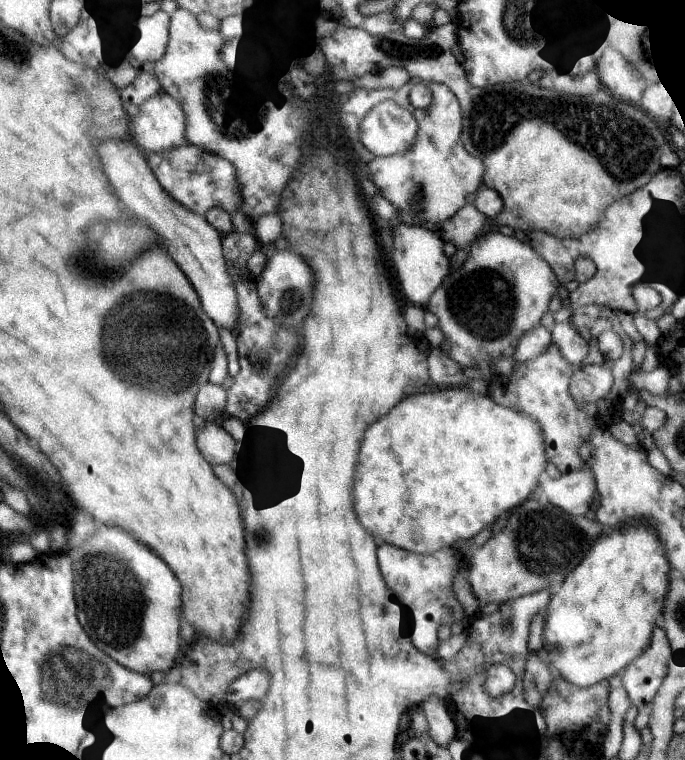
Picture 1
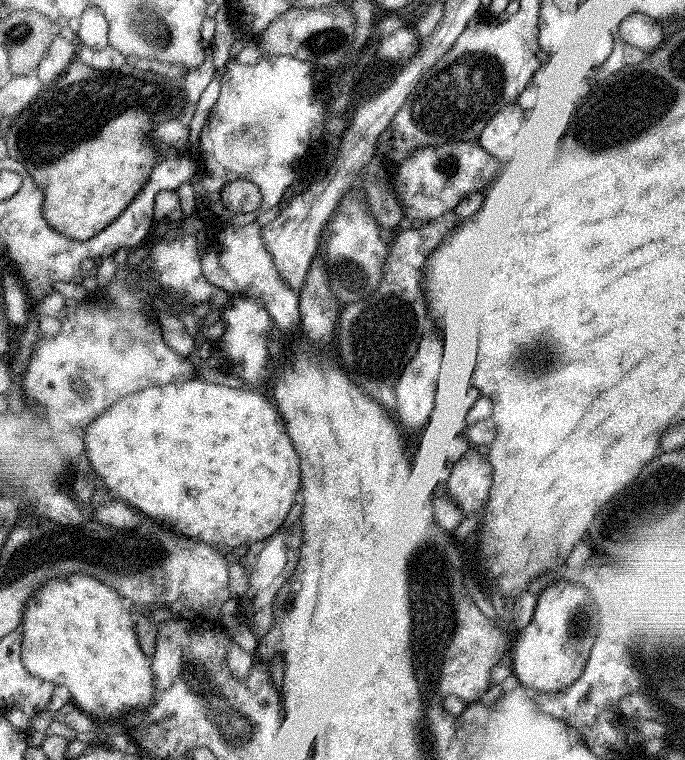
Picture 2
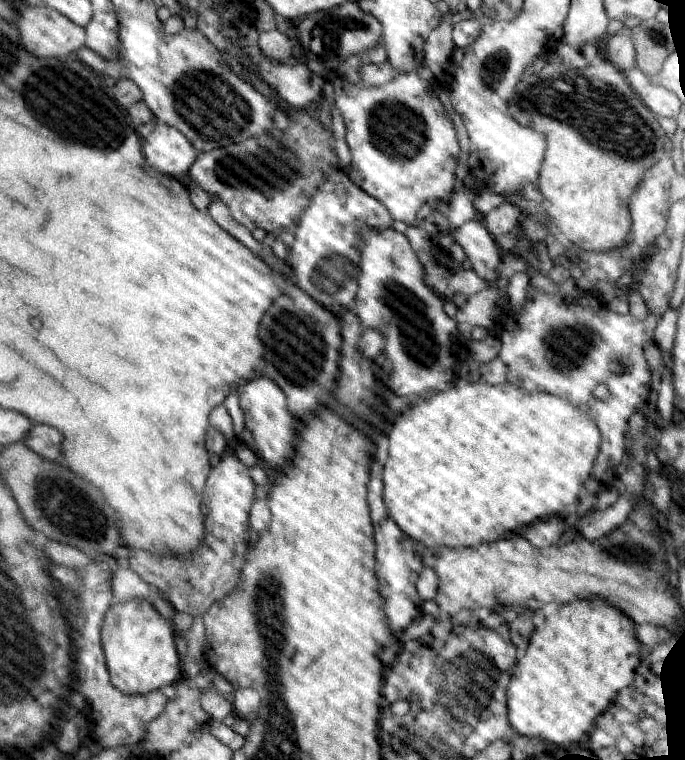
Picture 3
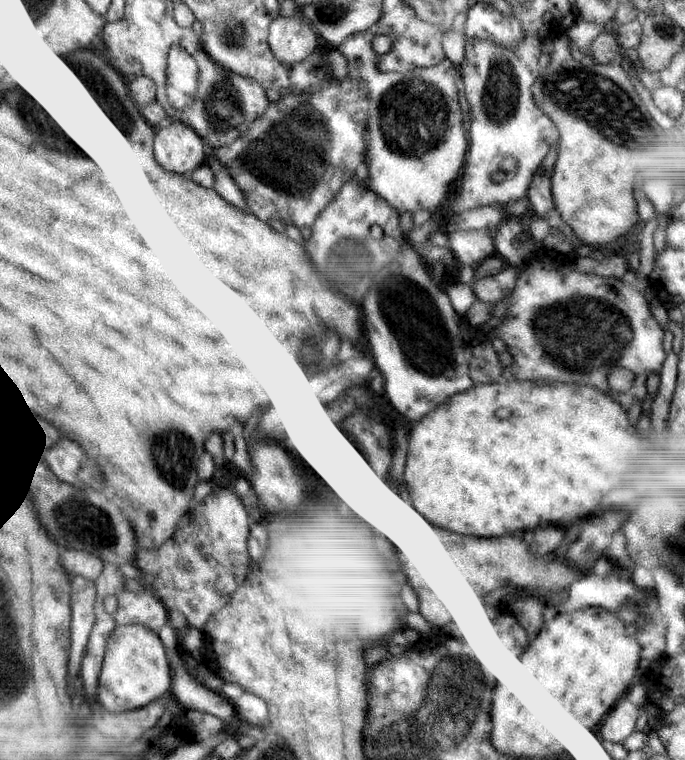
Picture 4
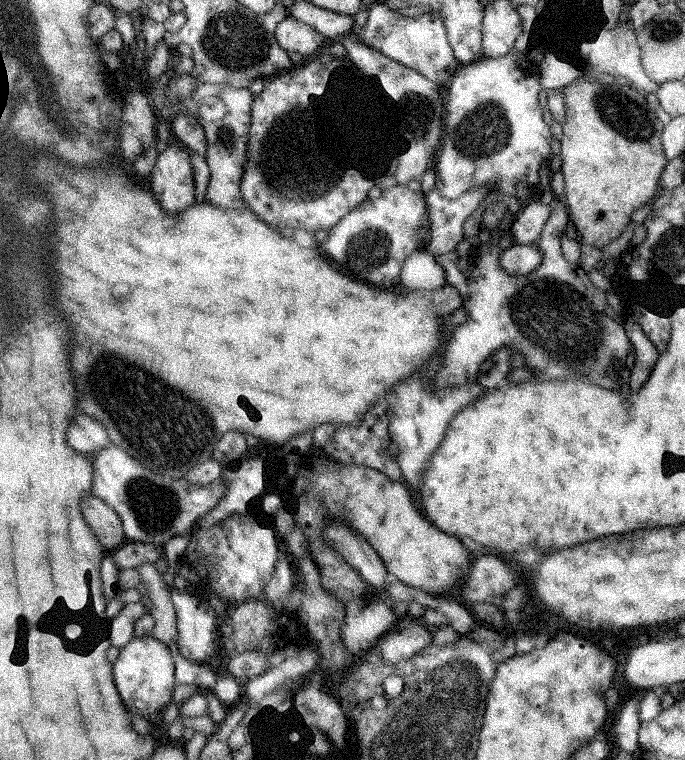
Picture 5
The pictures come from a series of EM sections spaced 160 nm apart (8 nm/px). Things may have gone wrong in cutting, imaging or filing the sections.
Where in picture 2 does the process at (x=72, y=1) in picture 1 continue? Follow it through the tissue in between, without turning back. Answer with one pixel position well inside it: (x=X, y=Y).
(x=640, y=29)

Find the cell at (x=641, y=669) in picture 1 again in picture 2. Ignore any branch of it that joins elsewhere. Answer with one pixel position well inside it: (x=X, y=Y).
(x=1, y=674)

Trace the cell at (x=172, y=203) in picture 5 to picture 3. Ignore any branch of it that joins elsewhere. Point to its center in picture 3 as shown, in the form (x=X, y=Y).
(x=167, y=150)

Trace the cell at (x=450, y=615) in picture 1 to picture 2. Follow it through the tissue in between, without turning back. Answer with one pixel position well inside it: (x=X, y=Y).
(x=272, y=562)

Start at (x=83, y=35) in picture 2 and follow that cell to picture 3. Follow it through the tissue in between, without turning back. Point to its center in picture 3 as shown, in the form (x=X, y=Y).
(x=584, y=20)

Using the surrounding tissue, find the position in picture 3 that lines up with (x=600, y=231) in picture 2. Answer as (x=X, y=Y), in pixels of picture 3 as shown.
(x=100, y=224)

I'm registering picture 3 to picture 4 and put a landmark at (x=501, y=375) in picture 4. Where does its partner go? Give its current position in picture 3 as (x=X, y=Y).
(x=493, y=381)

